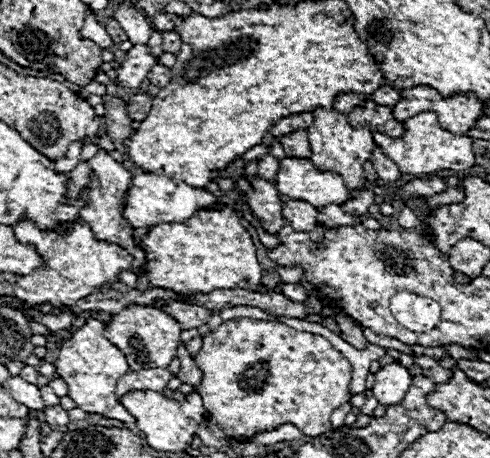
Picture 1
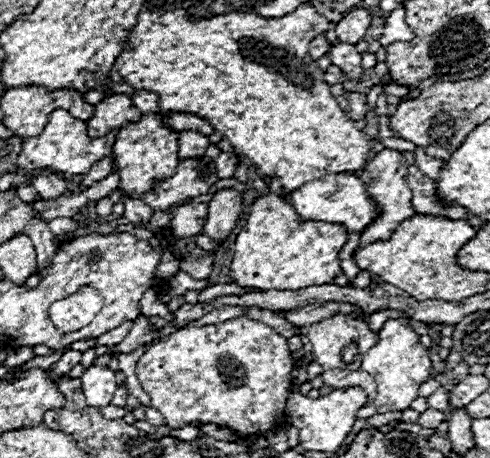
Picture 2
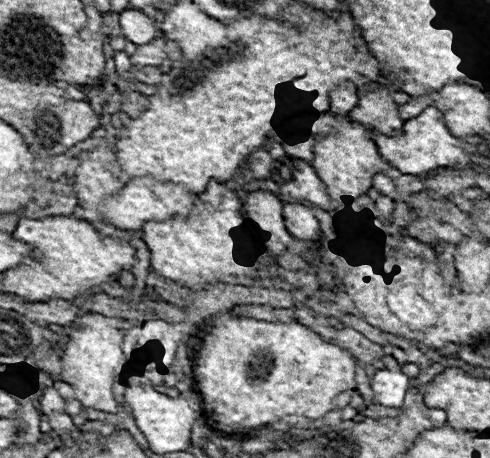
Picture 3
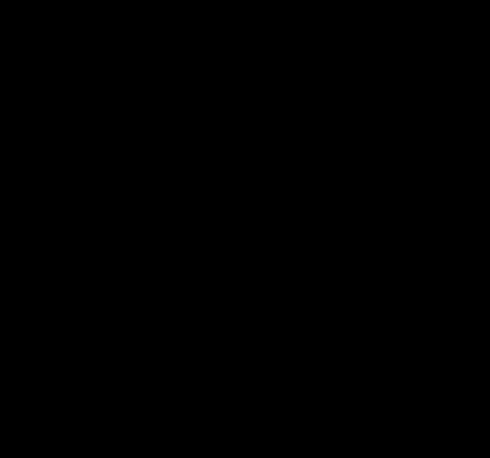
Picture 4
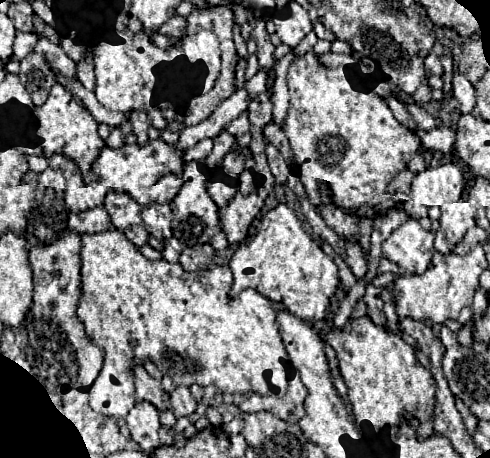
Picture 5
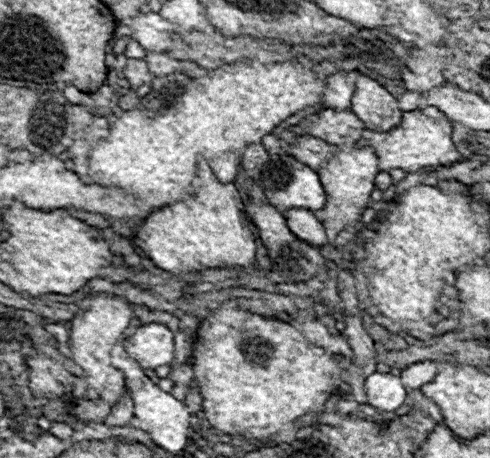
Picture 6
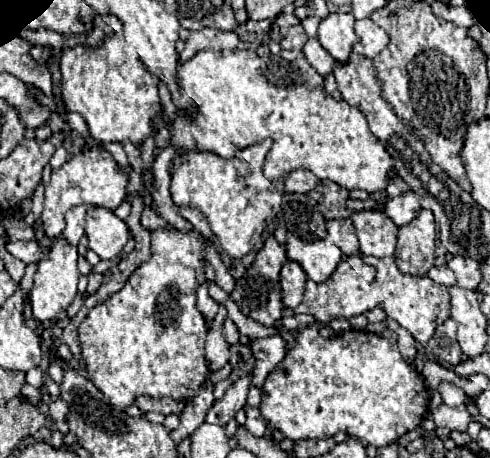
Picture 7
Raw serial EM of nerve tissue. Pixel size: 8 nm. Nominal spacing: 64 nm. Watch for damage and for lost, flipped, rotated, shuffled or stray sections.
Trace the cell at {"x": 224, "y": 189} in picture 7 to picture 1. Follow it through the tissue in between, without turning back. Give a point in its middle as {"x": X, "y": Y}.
{"x": 213, "y": 251}

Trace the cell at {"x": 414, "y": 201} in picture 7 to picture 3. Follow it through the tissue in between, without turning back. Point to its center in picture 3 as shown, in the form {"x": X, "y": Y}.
{"x": 344, "y": 100}

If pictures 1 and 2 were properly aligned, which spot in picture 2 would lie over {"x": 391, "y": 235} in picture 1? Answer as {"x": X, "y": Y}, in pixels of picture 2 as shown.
{"x": 98, "y": 235}

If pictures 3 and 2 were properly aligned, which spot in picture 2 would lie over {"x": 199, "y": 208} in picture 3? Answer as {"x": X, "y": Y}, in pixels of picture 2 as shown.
{"x": 290, "y": 208}

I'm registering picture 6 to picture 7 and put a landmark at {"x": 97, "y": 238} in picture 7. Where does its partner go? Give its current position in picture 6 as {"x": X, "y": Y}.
{"x": 151, "y": 353}

